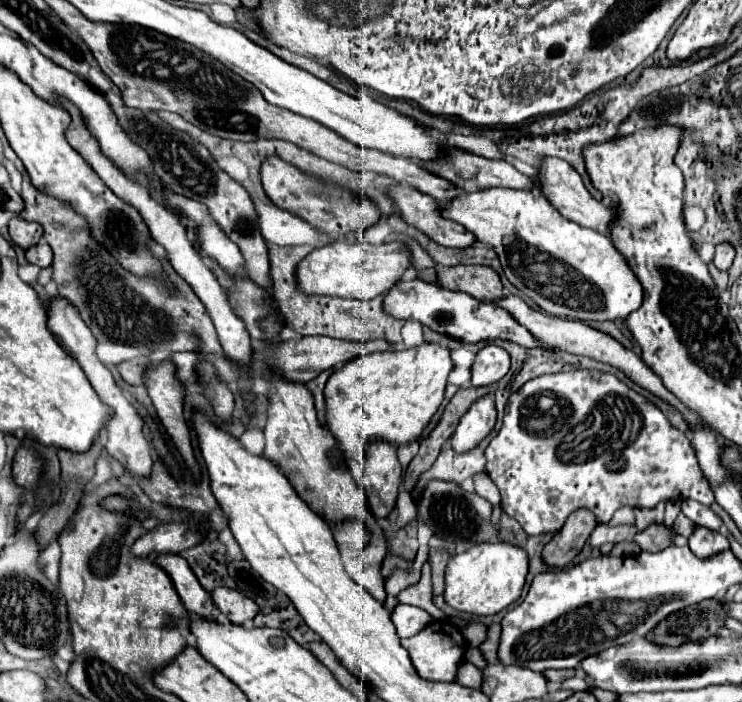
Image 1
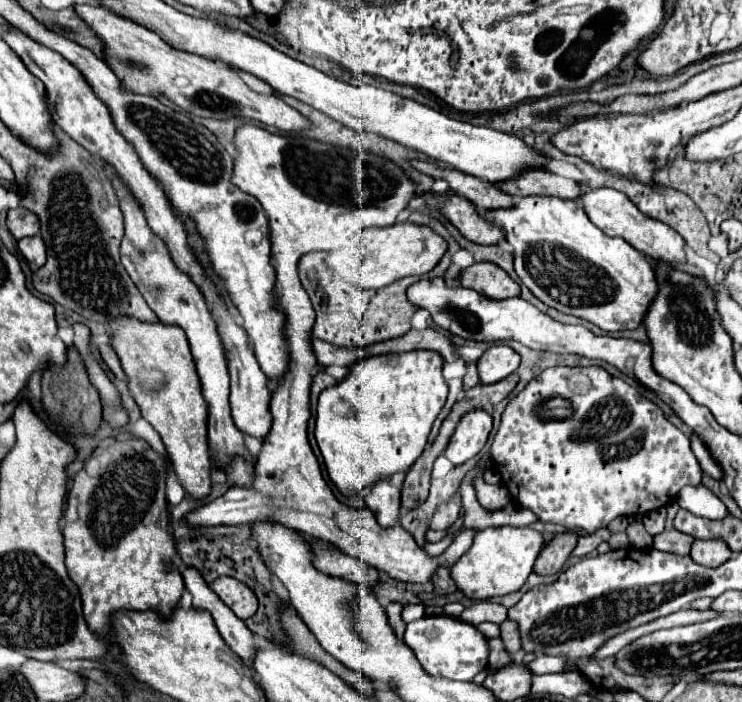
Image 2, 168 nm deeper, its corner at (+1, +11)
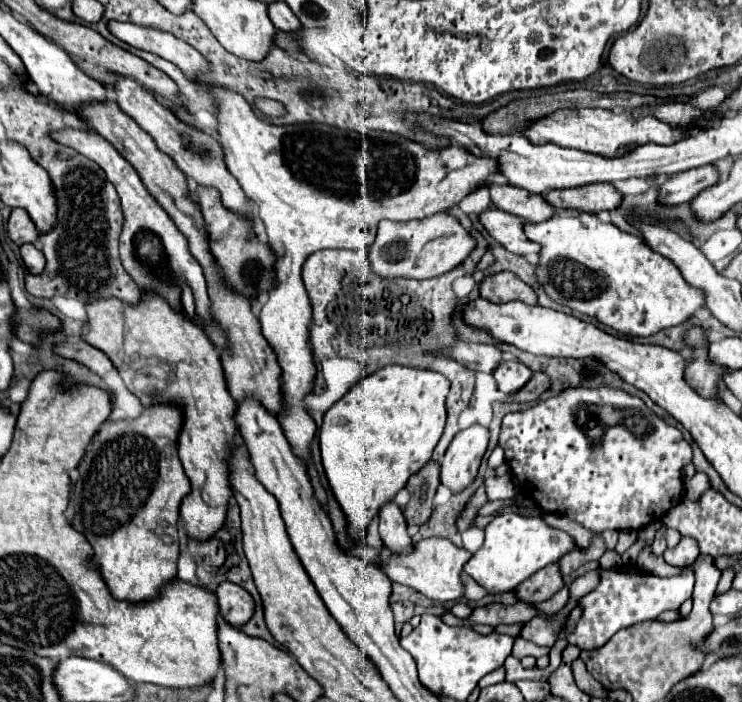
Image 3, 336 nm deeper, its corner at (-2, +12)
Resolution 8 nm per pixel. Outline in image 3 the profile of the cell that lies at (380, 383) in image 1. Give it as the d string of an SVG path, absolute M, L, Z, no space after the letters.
M390 364L364 376L324 414L322 466L354 538L366 534L380 506L392 500L408 478L430 460L444 430L448 390L448 380L434 370Z

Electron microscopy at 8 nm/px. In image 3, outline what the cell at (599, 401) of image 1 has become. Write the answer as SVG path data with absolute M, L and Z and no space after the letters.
M564 388L558 396L542 400L542 402L538 402L536 406L532 406L528 410L510 412L502 420L500 446L506 452L506 464L512 472L512 476L514 476L518 494L522 494L524 498L530 498L538 508L542 508L546 512L568 516L570 520L574 520L576 524L584 526L586 530L590 530L594 534L600 534L608 528L612 528L612 530L640 530L640 528L644 528L652 522L662 520L662 516L668 512L668 508L676 506L682 500L682 488L684 488L682 470L684 470L686 464L692 462L692 446L684 440L682 432L674 426L668 426L662 418L658 418L644 404L642 398L632 396L632 394L628 394L624 390L618 390L618 388Z

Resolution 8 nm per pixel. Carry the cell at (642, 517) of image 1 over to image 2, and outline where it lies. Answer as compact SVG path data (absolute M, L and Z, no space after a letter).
M655 509L653 513L647 513L647 515L643 517L645 529L647 529L647 533L649 533L651 537L655 537L655 535L659 535L659 533L663 531L663 527L665 527L665 517L667 517L667 511L665 511L665 509Z

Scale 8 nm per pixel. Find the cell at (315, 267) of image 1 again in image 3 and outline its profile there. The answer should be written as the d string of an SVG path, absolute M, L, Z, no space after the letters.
M434 214L412 222L382 220L378 224L376 240L366 254L370 258L372 272L380 278L434 278L456 268L472 248L474 240L454 216Z

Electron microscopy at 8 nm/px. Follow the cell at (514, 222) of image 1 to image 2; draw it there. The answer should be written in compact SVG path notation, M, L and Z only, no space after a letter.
M523 197L513 209L495 209L489 211L487 217L505 229L505 237L515 249L515 271L519 279L545 305L585 319L609 333L637 329L641 325L651 301L659 291L653 271L655 263L631 247L625 239L609 237L595 227L585 215L581 201L561 201L557 197Z

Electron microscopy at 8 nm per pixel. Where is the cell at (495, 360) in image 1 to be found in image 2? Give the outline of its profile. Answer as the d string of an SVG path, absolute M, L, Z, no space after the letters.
M507 345L489 347L483 353L483 357L477 361L479 377L481 377L481 383L485 385L499 383L507 375L515 373L517 367L519 367L519 355Z

